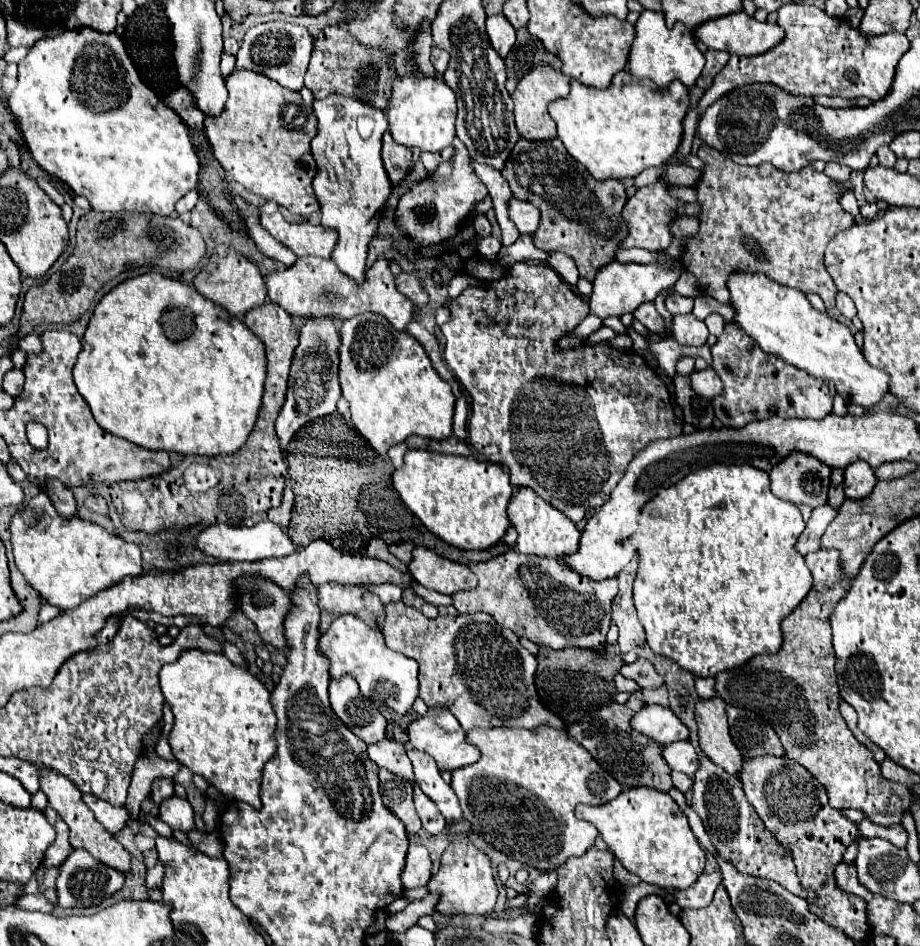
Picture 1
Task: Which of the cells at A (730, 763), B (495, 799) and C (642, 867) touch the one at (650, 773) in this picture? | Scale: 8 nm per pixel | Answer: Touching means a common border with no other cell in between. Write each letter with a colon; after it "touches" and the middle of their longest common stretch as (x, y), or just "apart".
A: apart
B: touches (594, 758)
C: touches (647, 787)

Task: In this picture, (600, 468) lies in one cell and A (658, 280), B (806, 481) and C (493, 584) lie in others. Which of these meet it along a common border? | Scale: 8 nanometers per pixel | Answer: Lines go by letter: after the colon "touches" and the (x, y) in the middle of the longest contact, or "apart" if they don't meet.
A: touches (588, 305)
B: apart
C: apart

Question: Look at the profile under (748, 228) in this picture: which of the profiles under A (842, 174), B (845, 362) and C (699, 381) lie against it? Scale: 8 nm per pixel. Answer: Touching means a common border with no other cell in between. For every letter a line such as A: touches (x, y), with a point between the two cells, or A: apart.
A: touches (831, 178)
B: touches (762, 273)
C: apart

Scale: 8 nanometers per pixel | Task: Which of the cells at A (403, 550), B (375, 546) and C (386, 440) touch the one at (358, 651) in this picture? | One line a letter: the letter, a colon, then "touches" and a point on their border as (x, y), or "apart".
A: apart
B: apart
C: apart

